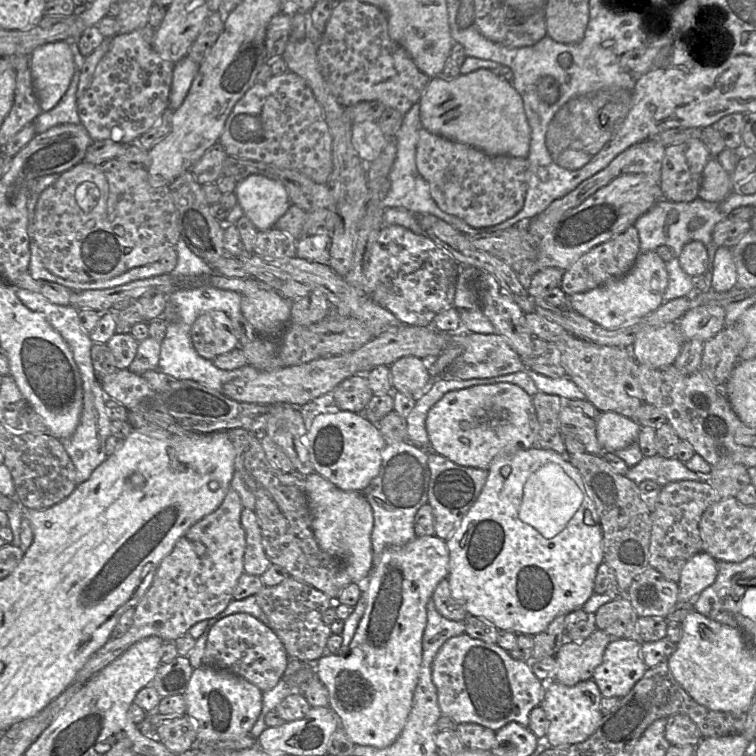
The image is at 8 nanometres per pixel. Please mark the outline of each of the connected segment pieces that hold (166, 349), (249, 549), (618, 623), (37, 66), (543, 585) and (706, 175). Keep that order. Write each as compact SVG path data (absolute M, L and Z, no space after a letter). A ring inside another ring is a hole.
M198 284L182 286L170 294L170 302L177 308L178 320L169 322L167 325L166 336L161 343L158 370L174 377L177 380L193 380L210 389L222 392L222 387L226 382L236 378L254 379L259 374L259 370L251 365L245 365L235 370L223 370L215 366L213 361L201 357L196 352L192 343L190 328L188 329L189 318L187 318L187 311L193 304L195 304L196 301L194 300L191 302L187 298L191 296L193 298L193 296L206 295L206 290L224 292L231 291L215 288L208 284Z
M243 508L241 525L245 530L246 548L244 553L244 572L261 576L270 566L263 543L262 533L256 513L249 508Z
M626 596L602 605L593 617L597 629L613 639L638 638L639 616Z
M70 41L37 47L30 55L30 69L42 111L53 109L66 93L75 73Z
M532 447L512 455L496 457L488 469L486 483L475 501L461 520L453 534L446 540L449 550L449 575L447 577L451 595L467 611L468 615L479 617L493 624L499 630L529 636L544 632L549 624L560 615L580 609L595 593L594 582L597 569L604 562L603 533L594 502L589 497L579 470L573 466L565 455L551 449Z
M711 158L703 170L698 197L708 202L721 202L734 190L730 174L725 171L717 158Z

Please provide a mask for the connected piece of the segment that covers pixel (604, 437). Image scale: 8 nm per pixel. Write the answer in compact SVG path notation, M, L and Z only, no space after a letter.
M600 412L595 419L596 435L603 452L615 452L637 442L641 426L615 412Z

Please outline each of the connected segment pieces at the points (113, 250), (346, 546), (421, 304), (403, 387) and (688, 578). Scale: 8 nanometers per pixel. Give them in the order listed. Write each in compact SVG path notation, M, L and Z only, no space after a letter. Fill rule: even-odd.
M118 159L100 164L80 162L63 172L59 179L47 187L39 196L35 209L34 238L40 249L44 266L56 276L75 282L97 282L117 277L128 270L159 261L168 248L175 248L181 234L178 212L174 205L169 186L154 187L149 183L146 169L131 168Z
M316 472L306 476L305 488L312 512L312 529L319 546L325 552L338 556L344 561L352 582L365 583L373 570L371 534L374 516L370 503L363 492L343 491Z
M384 224L374 242L365 273L365 293L391 311L403 324L430 326L435 316L454 306L460 264L427 235L419 235L400 225Z
M405 356L391 366L393 392L417 396L424 392L433 382L426 360L416 356Z
M705 551L695 554L687 561L678 582L679 602L693 602L704 589L715 582L718 575L717 563Z

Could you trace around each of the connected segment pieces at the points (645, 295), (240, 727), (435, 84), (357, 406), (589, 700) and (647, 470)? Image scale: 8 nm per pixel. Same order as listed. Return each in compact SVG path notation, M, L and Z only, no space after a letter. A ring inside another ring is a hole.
M656 251L641 252L632 269L623 277L583 293L568 296L568 306L578 314L606 328L618 328L658 309L669 282L666 263Z
M209 666L193 670L185 693L186 714L196 724L199 743L238 740L250 734L262 710L262 691L248 680Z
M477 69L453 79L430 78L419 99L420 121L429 132L477 148L487 155L527 157L531 129L523 99L513 85L489 69Z
M357 374L340 383L331 393L331 403L338 410L363 413L374 393L366 374Z
M589 679L569 687L556 681L546 682L541 707L549 722L546 737L552 747L585 741L599 727L602 720L602 695L594 680Z
M658 454L642 458L635 466L628 469L625 476L636 484L640 484L645 480L653 480L661 487L675 481L707 480L705 476L688 469L686 465L676 457L669 459Z

